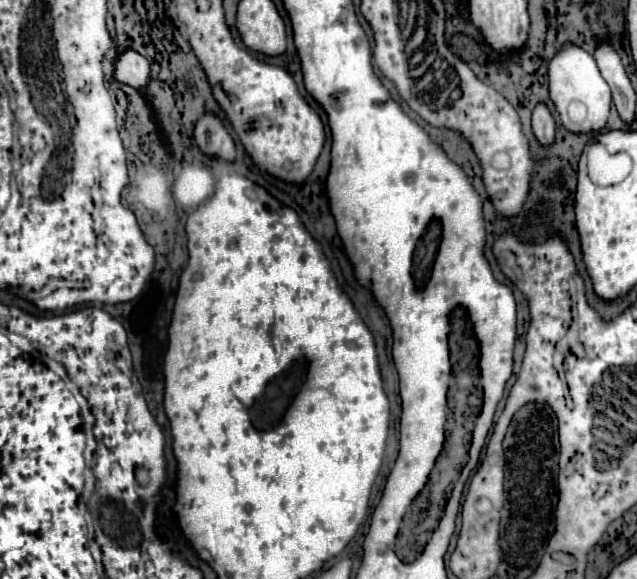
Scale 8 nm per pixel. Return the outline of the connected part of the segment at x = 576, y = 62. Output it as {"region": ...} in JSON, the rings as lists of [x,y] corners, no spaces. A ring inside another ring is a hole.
{"region":[[[565,44],[559,54],[549,62],[549,98],[559,114],[561,126],[573,134],[599,132],[607,126],[611,108],[611,92],[603,80],[595,58],[575,44]]]}

